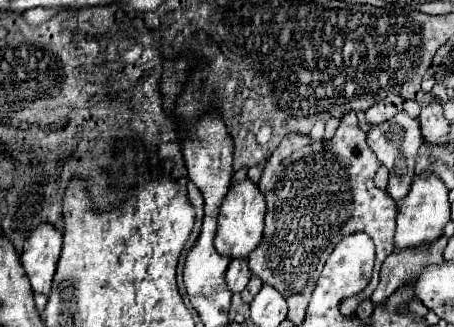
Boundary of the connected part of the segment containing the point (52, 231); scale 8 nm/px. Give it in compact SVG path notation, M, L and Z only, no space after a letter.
M43 223L25 239L21 263L35 293L49 295L55 267L61 255L61 231L51 223Z

